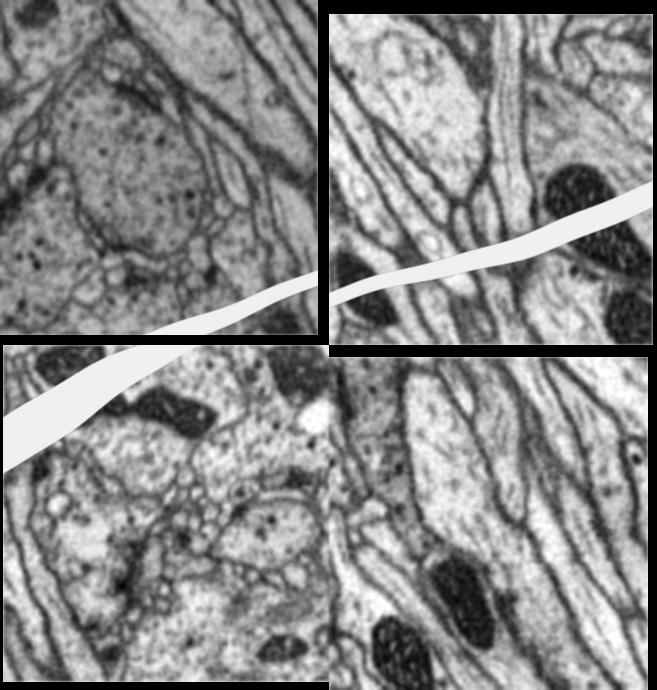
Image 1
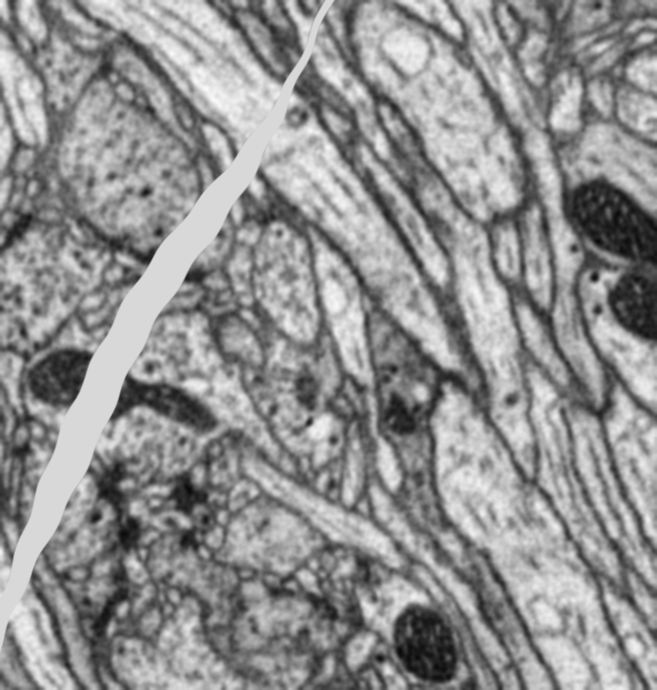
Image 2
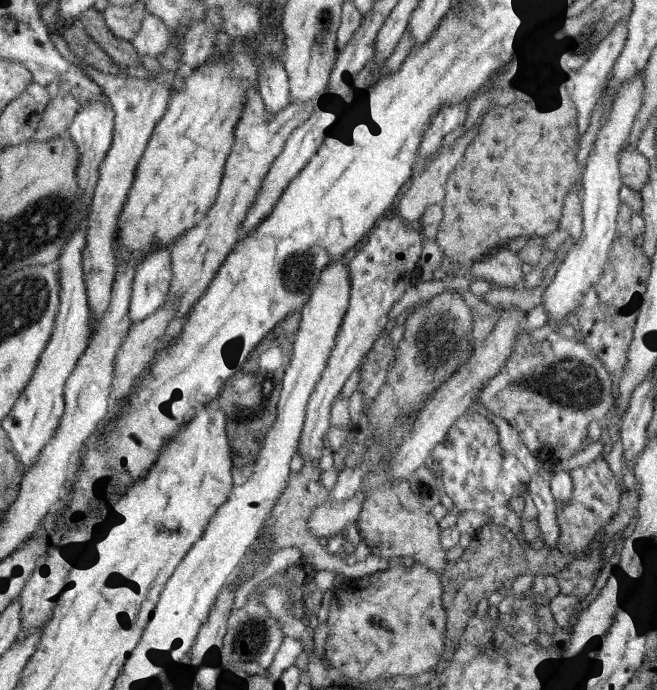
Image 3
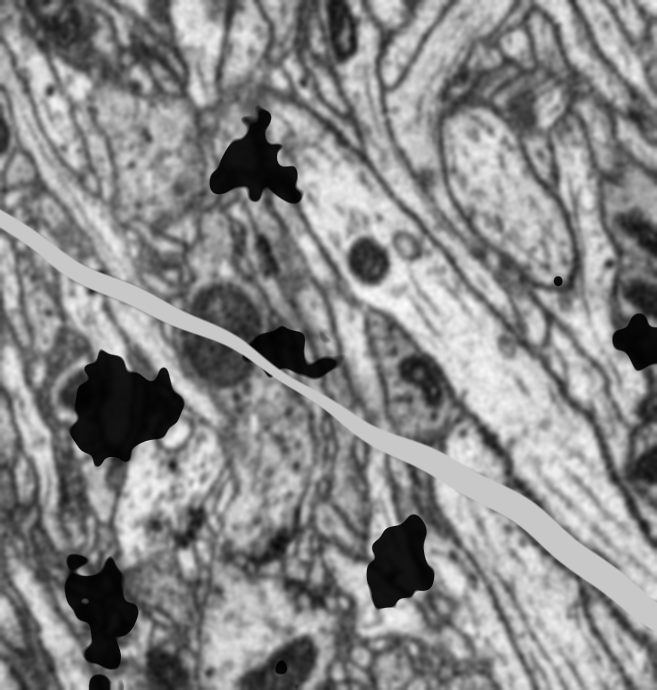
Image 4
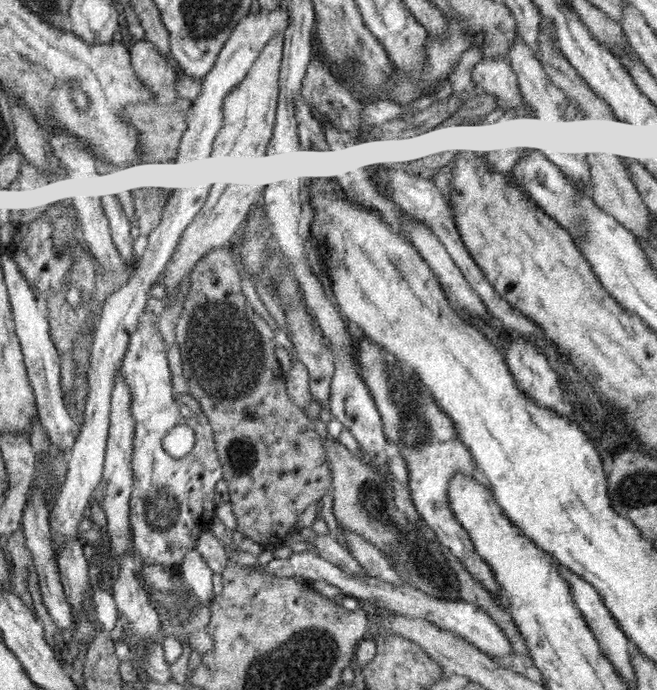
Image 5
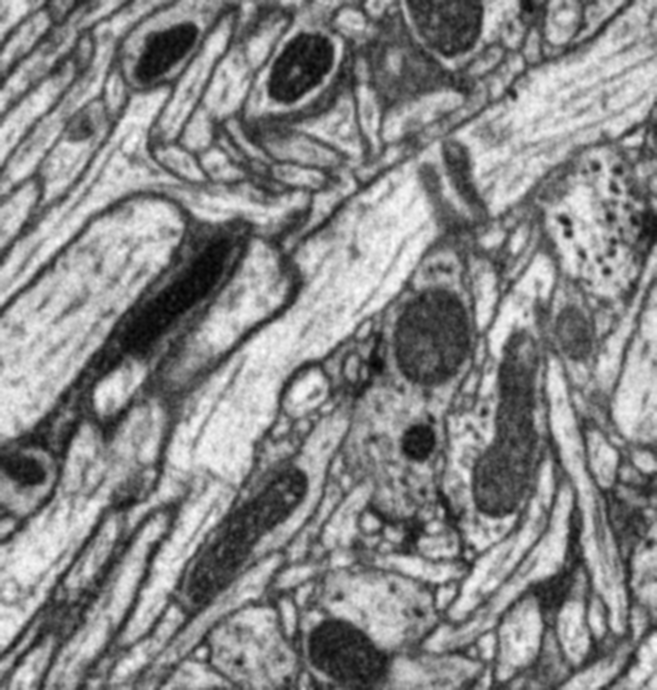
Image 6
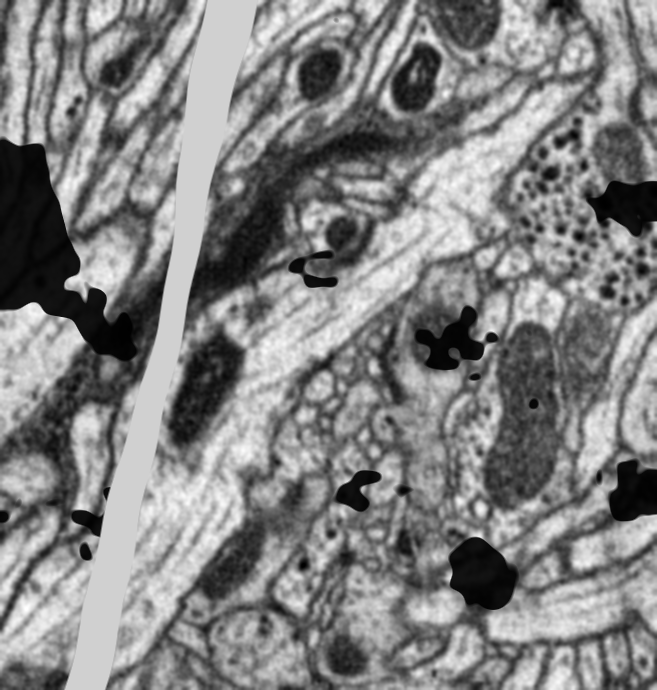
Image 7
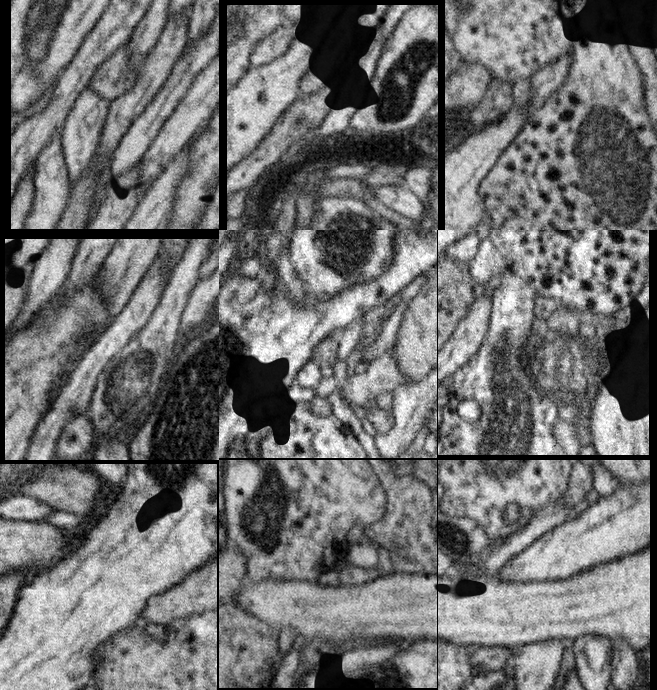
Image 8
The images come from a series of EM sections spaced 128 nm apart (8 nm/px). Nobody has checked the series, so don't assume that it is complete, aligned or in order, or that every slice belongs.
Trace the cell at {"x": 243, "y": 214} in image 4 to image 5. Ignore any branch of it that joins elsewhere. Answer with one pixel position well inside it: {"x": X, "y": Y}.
{"x": 296, "y": 387}

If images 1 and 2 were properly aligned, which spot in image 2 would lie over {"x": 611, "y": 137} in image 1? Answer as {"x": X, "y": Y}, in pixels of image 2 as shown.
{"x": 632, "y": 140}

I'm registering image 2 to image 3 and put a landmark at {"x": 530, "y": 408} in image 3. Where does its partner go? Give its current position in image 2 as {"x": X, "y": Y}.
{"x": 140, "y": 415}

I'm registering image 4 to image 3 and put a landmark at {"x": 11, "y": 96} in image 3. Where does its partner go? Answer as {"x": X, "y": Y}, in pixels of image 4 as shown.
{"x": 648, "y": 91}

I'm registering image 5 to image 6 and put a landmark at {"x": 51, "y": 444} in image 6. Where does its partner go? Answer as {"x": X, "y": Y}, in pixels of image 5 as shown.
{"x": 606, "y": 458}

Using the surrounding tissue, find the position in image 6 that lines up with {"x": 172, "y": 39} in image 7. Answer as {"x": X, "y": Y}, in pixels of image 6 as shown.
{"x": 191, "y": 43}

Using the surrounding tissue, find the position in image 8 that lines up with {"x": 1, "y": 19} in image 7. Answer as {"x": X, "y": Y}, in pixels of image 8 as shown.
{"x": 21, "y": 20}

